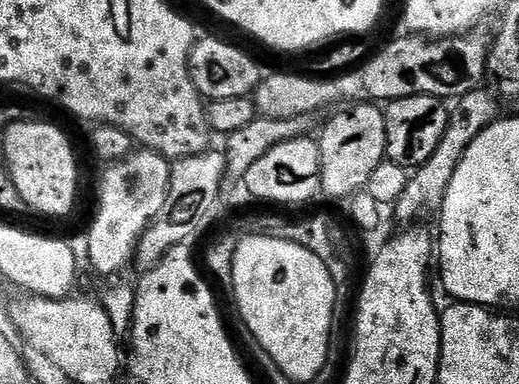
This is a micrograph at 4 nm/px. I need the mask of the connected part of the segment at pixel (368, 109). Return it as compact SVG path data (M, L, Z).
M375 102L357 103L347 109L340 109L336 116L323 127L318 135L322 153L320 190L332 199L347 200L367 188L370 173L378 169L387 149L387 119L385 108Z

